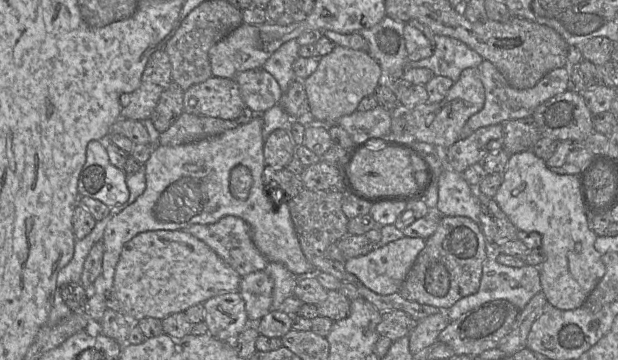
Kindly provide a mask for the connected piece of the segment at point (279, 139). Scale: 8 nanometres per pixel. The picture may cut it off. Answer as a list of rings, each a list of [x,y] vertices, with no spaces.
[[[278,128],[264,140],[263,155],[265,164],[273,167],[286,167],[295,155],[297,145],[288,128]]]

